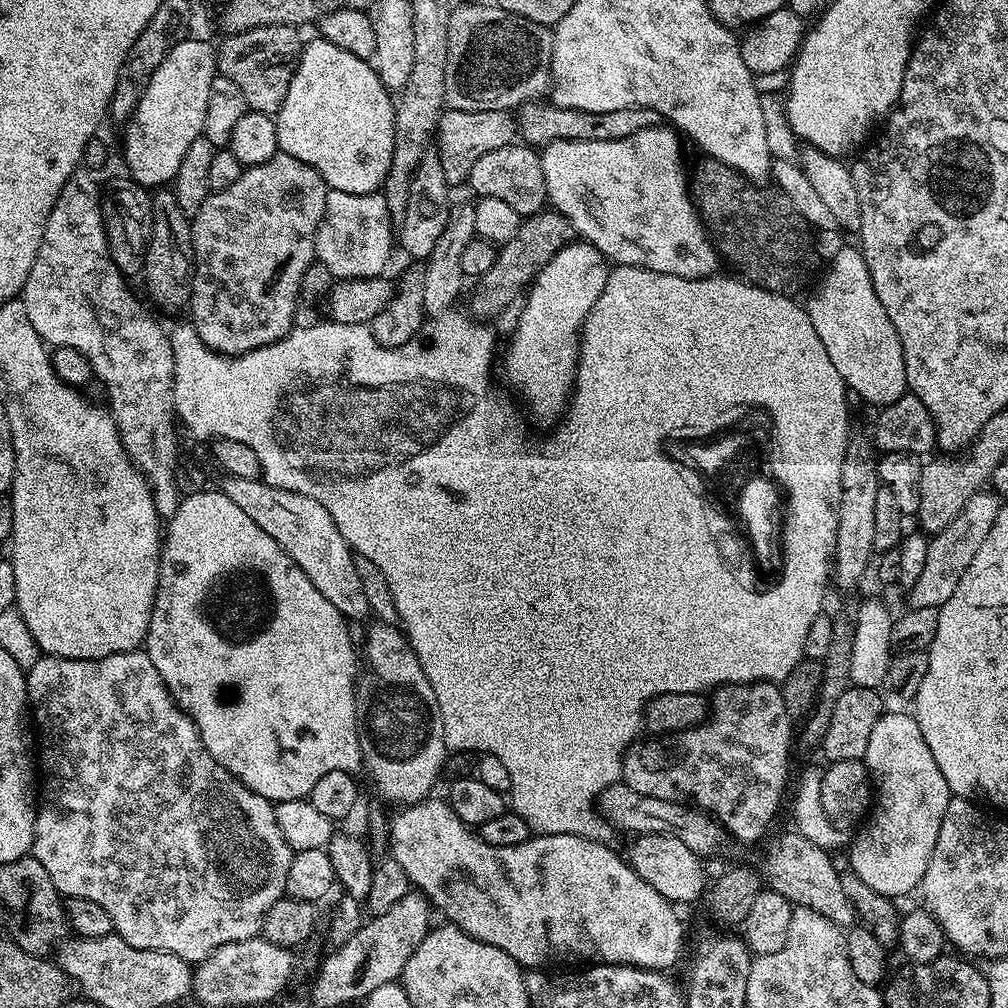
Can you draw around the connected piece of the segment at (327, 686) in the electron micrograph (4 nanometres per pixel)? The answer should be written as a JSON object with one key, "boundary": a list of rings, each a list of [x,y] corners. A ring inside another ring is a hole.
{"boundary":[[[219,490],[213,492],[192,492],[183,497],[178,506],[178,510],[173,516],[167,517],[166,531],[162,536],[160,545],[160,569],[158,570],[158,586],[156,587],[156,597],[154,598],[154,606],[150,614],[150,626],[148,627],[148,637],[144,640],[143,647],[146,649],[150,662],[154,662],[154,670],[158,670],[158,674],[162,678],[162,682],[168,687],[168,692],[172,696],[172,701],[178,705],[184,713],[194,722],[194,726],[200,735],[200,741],[206,746],[206,750],[214,758],[214,762],[218,762],[225,768],[227,772],[234,778],[238,778],[238,782],[245,784],[251,792],[258,794],[262,798],[279,802],[281,800],[303,800],[308,797],[310,790],[314,790],[314,786],[318,782],[318,778],[330,774],[330,770],[340,770],[356,774],[361,771],[362,757],[360,754],[360,735],[356,729],[356,681],[358,679],[358,648],[357,645],[350,643],[347,634],[348,621],[338,611],[334,610],[331,602],[326,602],[326,598],[322,598],[322,594],[314,586],[314,582],[310,582],[310,578],[306,578],[306,574],[294,563],[286,554],[286,550],[282,550],[282,546],[278,546],[278,542],[274,542],[274,538],[270,538],[270,534],[266,534],[266,530],[262,530],[262,526],[258,526],[258,522],[252,521],[245,512],[240,509],[234,502],[230,502],[230,498],[226,498],[226,494]]]}

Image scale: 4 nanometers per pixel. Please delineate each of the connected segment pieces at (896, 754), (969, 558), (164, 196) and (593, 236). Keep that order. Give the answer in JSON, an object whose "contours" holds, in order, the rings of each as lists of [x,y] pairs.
{"contours":[[[[885,711],[874,730],[870,730],[870,742],[872,744],[866,746],[863,761],[868,765],[868,774],[874,785],[874,803],[871,805],[866,823],[855,833],[857,836],[853,840],[851,837],[850,847],[847,849],[848,860],[852,863],[849,865],[854,875],[862,878],[874,890],[896,898],[900,888],[915,889],[922,874],[926,874],[934,842],[938,842],[938,830],[946,814],[950,793],[946,786],[946,778],[942,778],[942,770],[938,770],[938,762],[934,762],[934,754],[930,754],[930,746],[926,746],[922,738],[922,730],[915,715],[908,713],[907,716],[904,712]]],[[[981,490],[966,502],[962,514],[946,526],[946,530],[935,533],[928,541],[926,563],[918,582],[907,589],[906,600],[913,608],[941,608],[958,590],[958,582],[962,582],[962,574],[966,574],[966,566],[974,562],[974,554],[978,554],[982,542],[986,542],[986,534],[990,534],[990,526],[994,526],[994,518],[998,518],[1002,500],[995,491]]],[[[156,190],[151,193],[152,208],[150,204],[150,215],[152,218],[152,229],[148,235],[148,253],[144,259],[144,270],[142,281],[148,287],[148,296],[164,312],[180,312],[189,307],[192,302],[192,226],[190,217],[178,206],[178,198],[170,190]]],[[[657,126],[638,130],[638,134],[630,134],[630,138],[618,138],[610,142],[590,142],[589,140],[555,140],[543,145],[540,152],[542,162],[542,178],[546,178],[547,203],[561,216],[567,218],[572,224],[572,231],[581,241],[592,244],[608,259],[613,265],[634,266],[635,268],[645,268],[658,274],[674,274],[678,278],[690,278],[700,280],[704,276],[713,275],[717,271],[716,260],[718,253],[715,244],[712,243],[708,229],[704,227],[704,222],[700,218],[700,213],[696,210],[696,201],[692,199],[690,191],[690,176],[684,172],[684,160],[680,157],[680,140],[675,128],[671,126]]]]}

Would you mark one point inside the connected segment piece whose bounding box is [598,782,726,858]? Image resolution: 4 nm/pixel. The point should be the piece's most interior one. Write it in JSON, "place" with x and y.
{"place":[623,808]}

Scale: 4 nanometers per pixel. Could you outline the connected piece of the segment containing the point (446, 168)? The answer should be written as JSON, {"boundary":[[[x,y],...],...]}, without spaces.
{"boundary":[[[448,108],[440,116],[434,137],[434,151],[438,154],[442,174],[449,186],[463,185],[467,181],[474,162],[490,150],[513,143],[517,139],[518,129],[512,112],[498,110],[458,110]]]}

